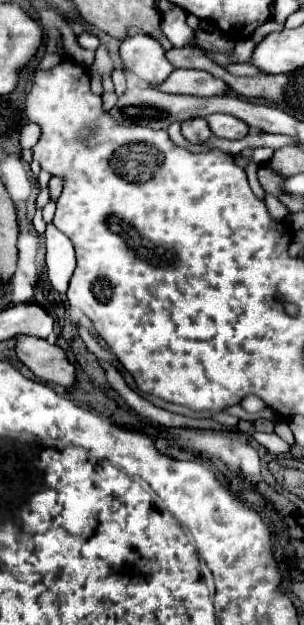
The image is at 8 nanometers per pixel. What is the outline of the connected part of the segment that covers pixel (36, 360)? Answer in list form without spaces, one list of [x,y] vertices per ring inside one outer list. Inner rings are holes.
[[[21,335],[17,337],[17,357],[43,381],[61,387],[75,385],[75,367],[69,363],[65,351],[45,339]]]

